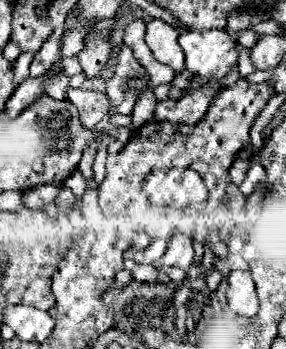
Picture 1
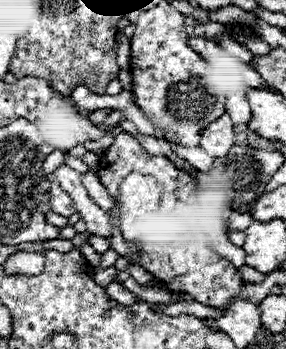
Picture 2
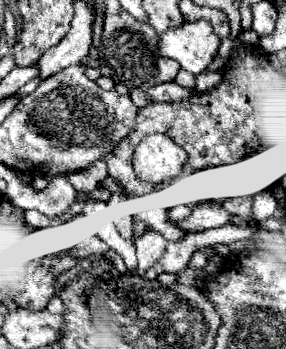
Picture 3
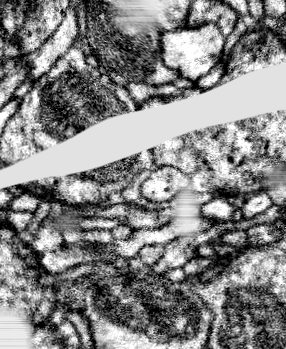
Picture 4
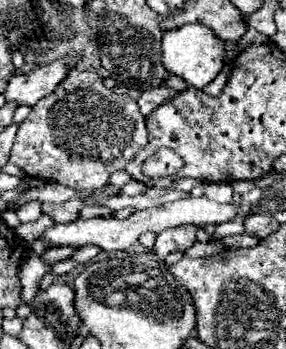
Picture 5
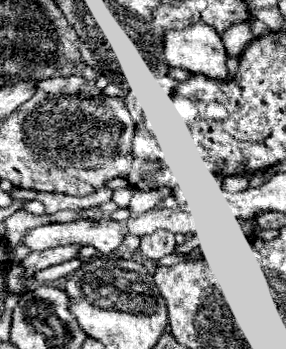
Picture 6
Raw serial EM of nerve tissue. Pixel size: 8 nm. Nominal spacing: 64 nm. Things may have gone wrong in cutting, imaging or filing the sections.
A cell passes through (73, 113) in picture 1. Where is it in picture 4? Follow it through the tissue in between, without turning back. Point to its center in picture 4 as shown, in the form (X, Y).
(73, 115)

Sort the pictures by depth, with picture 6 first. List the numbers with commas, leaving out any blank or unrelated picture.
6, 5, 4, 3, 2, 1

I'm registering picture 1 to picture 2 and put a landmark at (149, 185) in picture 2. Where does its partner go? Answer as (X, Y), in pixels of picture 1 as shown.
(145, 169)

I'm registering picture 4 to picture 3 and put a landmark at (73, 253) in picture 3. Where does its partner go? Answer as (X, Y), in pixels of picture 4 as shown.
(72, 259)

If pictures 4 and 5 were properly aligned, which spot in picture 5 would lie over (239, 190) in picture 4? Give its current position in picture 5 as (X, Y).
(234, 177)

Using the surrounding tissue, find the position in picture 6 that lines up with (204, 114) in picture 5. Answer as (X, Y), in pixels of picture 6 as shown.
(218, 107)

